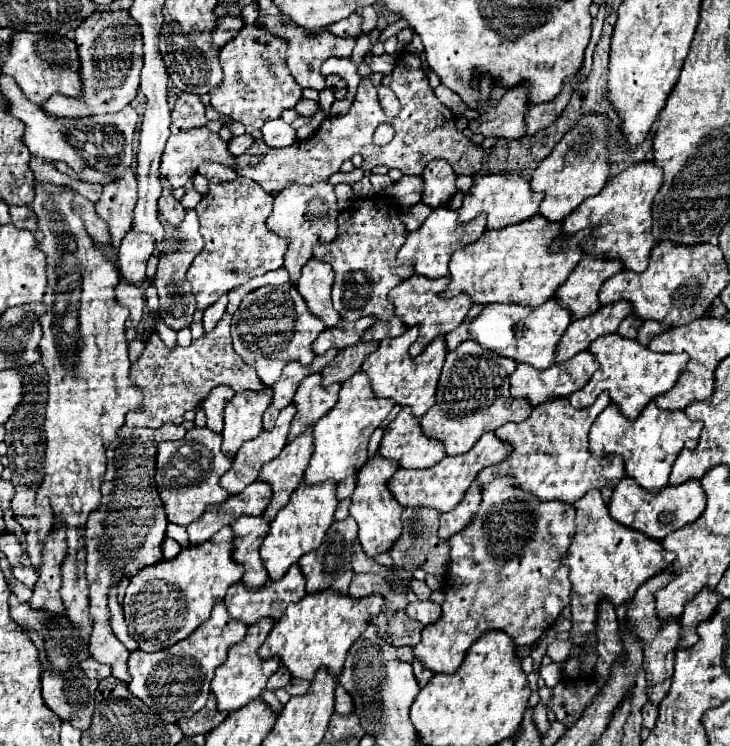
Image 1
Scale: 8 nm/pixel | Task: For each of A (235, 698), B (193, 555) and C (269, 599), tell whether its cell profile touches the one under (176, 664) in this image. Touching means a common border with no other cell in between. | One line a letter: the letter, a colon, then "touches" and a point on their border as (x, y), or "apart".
A: touches (226, 658)
B: touches (187, 636)
C: touches (232, 617)

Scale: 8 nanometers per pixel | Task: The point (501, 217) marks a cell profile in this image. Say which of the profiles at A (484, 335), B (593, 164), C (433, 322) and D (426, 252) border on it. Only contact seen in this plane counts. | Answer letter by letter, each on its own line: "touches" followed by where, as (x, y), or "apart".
A: apart
B: touches (536, 191)
C: apart
D: touches (472, 219)

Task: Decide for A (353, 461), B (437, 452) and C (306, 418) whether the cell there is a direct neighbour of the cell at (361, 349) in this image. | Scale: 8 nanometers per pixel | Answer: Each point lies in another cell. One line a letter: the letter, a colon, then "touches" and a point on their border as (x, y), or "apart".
A: touches (351, 376)
B: apart
C: touches (327, 385)

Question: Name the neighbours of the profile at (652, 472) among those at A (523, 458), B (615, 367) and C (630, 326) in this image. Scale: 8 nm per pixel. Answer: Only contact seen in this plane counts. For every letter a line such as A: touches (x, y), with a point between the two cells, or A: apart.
A: touches (606, 455)
B: touches (625, 416)
C: apart

